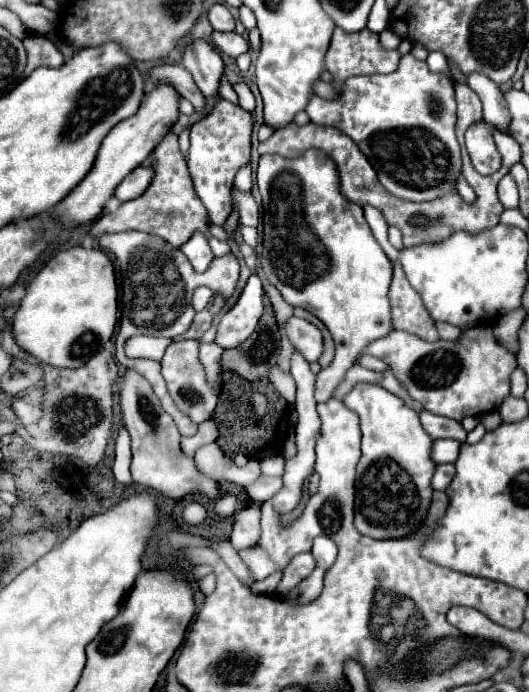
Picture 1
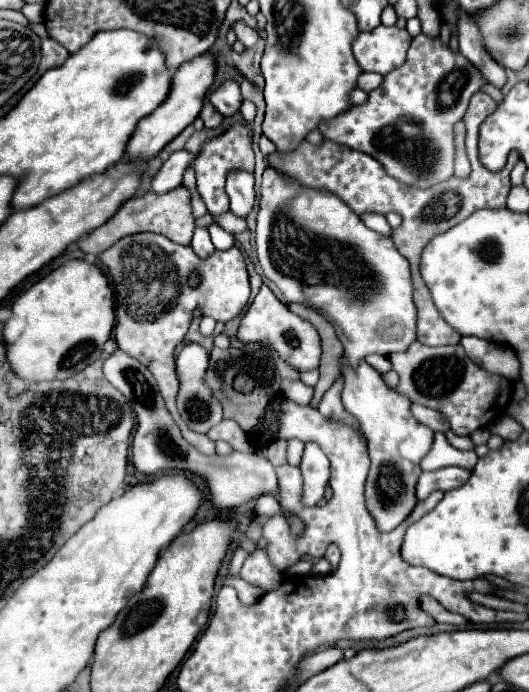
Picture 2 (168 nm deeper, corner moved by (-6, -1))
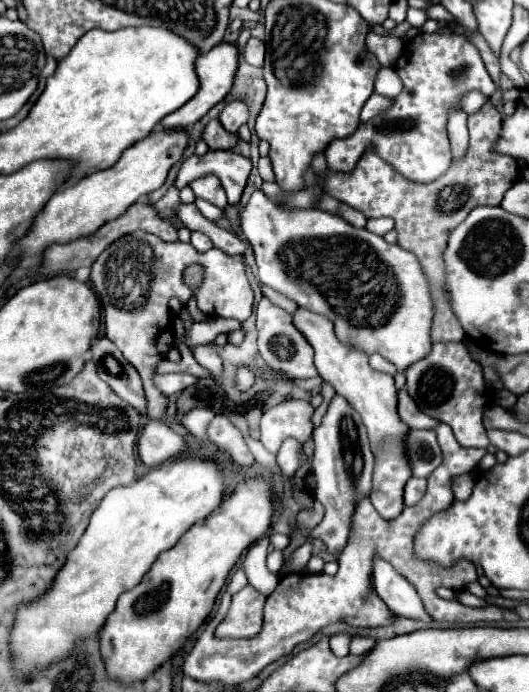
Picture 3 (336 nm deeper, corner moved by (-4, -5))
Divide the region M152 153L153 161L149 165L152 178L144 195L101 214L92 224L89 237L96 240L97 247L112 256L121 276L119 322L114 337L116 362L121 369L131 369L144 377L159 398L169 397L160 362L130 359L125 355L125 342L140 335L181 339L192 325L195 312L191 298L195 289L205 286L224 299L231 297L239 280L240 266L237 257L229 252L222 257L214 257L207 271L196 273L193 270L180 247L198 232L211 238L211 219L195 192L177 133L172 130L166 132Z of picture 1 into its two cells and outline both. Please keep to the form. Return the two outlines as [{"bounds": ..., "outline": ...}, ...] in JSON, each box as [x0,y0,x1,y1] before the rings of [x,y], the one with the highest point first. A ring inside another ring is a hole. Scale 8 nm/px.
[{"bounds":[90,130,211,249],"outline":[[[169,130],[159,144],[153,149],[153,161],[149,166],[152,167],[152,178],[149,188],[144,195],[120,203],[119,207],[111,212],[101,214],[96,219],[90,229],[91,239],[98,239],[104,233],[119,233],[122,231],[140,231],[157,235],[165,239],[170,247],[180,249],[187,243],[195,233],[200,232],[206,238],[211,238],[208,211],[197,192],[195,192],[189,170],[187,168],[186,156],[180,151],[178,136],[175,131]]]},{"bounds":[96,230,240,398],"outline":[[[135,230],[104,233],[96,239],[96,245],[112,256],[121,276],[119,322],[114,337],[116,362],[121,369],[131,369],[144,377],[158,398],[169,397],[160,362],[145,358],[130,359],[125,355],[125,342],[140,335],[181,339],[192,325],[195,312],[191,298],[195,289],[205,286],[224,299],[231,297],[240,275],[238,259],[233,252],[229,252],[222,257],[214,257],[207,271],[196,273],[180,249],[170,247],[165,239],[157,235]]]}]

